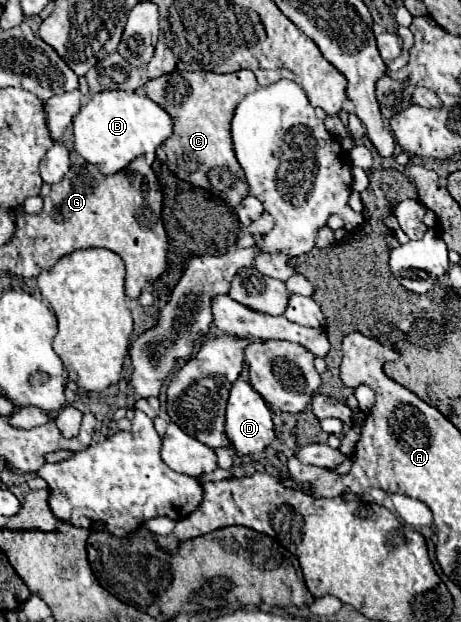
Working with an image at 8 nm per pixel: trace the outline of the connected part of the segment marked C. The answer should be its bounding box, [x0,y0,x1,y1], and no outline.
[145,70,257,208]

